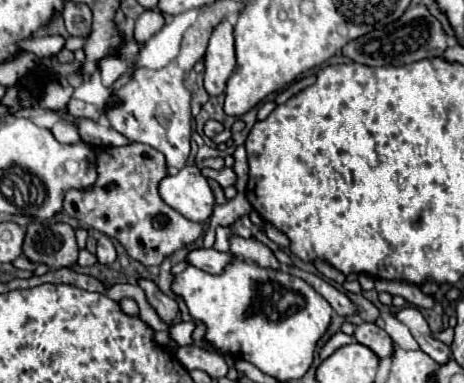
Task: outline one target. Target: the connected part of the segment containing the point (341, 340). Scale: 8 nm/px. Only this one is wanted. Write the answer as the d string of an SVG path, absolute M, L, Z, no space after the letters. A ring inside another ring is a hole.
M339 330L337 334L333 334L333 336L325 342L325 346L319 350L319 356L321 356L321 358L327 358L327 356L331 356L337 348L347 346L347 344L351 344L351 342L353 342L353 338L347 336L347 334L343 334L343 332Z

